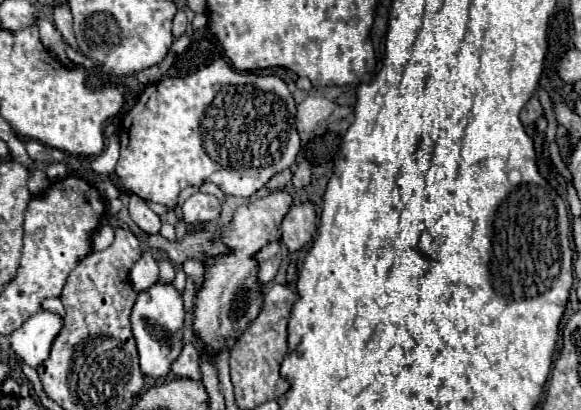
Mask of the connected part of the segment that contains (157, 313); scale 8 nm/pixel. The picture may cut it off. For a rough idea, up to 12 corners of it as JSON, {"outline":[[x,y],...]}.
{"outline":[[160,279],[138,293],[140,369],[168,375],[182,349],[182,293]]}

